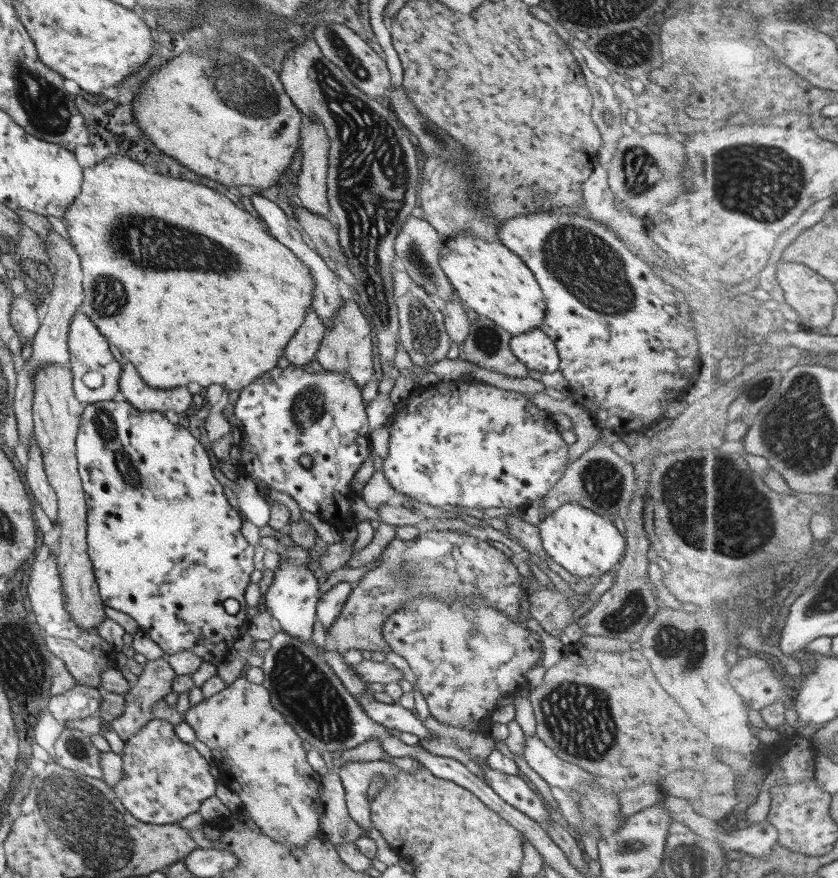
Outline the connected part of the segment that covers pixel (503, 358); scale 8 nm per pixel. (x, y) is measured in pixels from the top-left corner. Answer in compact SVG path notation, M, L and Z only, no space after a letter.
M479 316L469 322L468 335L458 345L458 358L503 376L525 378L528 368L511 354L511 337L493 321Z

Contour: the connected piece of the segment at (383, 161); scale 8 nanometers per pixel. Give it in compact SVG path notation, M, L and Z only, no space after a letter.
M309 39L296 46L293 59L286 56L283 59L278 77L301 116L318 122L327 132L329 216L337 226L339 246L355 278L355 299L370 326L375 328L382 374L395 379L398 371L393 365L393 356L400 326L393 300L392 267L396 264L393 242L405 219L416 208L420 172L415 148L407 140L408 133L387 111L387 103L380 103L353 86L339 68L321 54L315 41Z

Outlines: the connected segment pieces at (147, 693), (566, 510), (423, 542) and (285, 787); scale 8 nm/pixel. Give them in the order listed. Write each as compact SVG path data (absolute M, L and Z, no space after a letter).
M163 654L160 659L146 660L138 679L124 695L123 712L109 722L122 741L129 740L153 719L151 707L171 691L175 674L167 665L166 657Z
M563 502L553 512L546 514L546 517L537 524L537 528L541 546L545 549L549 558L575 577L595 581L603 572L618 566L624 554L623 536L613 528L611 520L607 522L607 517L595 514L593 511L579 506L576 502Z
M438 529L420 531L415 538L408 541L391 540L382 548L380 555L379 564L367 570L359 579L357 586L348 591L346 602L334 623L329 628L325 628L325 633L335 639L337 645L335 652L341 656L351 649L387 653L389 646L385 639L381 638L382 623L394 610L402 606L402 601L409 600L413 596L437 598L441 602L457 596L476 594L484 598L488 606L500 610L511 619L517 617L521 600L526 597L525 591L519 585L522 578L516 571L512 558L508 558L503 552L490 546L487 541L480 541L464 532Z
M239 676L225 689L190 707L183 721L193 728L195 738L209 748L220 774L218 782L237 794L242 804L240 810L265 836L285 845L304 846L320 834L318 822L323 807L317 790L320 776L306 761L306 752L302 749L303 740L285 722L283 715L271 707L267 690L262 685L251 684L244 676Z

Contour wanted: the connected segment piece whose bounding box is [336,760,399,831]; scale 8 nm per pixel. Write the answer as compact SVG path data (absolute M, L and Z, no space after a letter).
M339 760L336 765L336 773L345 790L344 799L349 818L363 830L369 831L373 826L366 792L371 786L371 778L374 775L397 777L399 769L388 761L359 762Z

